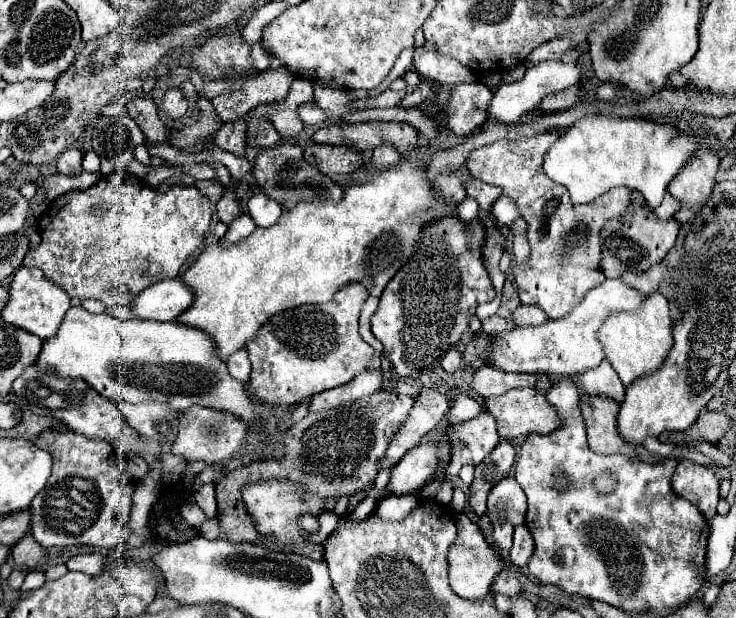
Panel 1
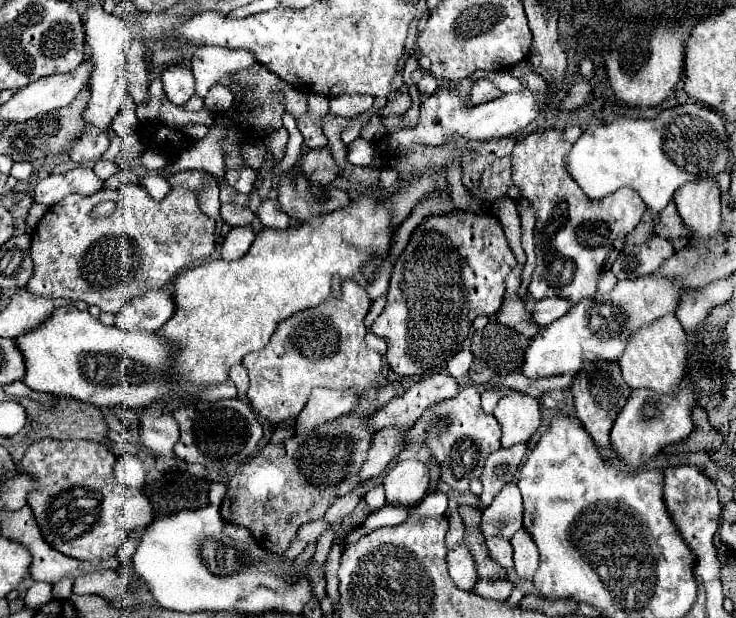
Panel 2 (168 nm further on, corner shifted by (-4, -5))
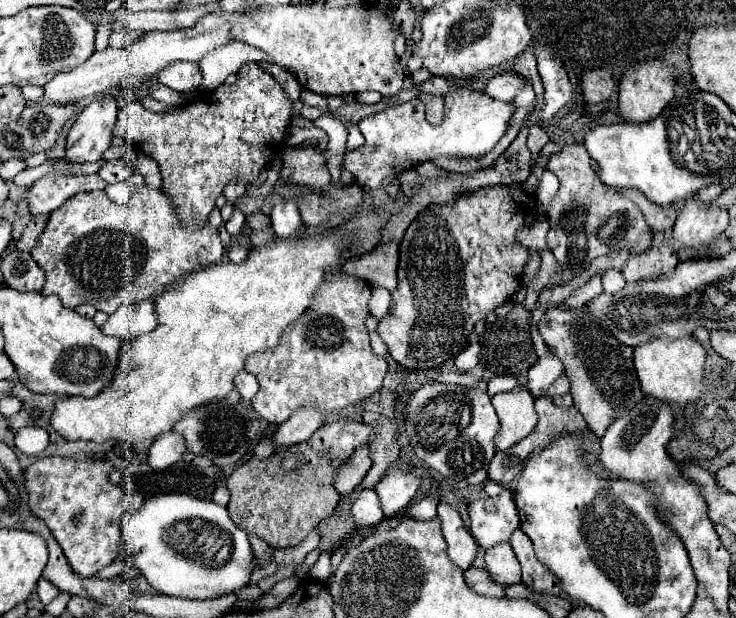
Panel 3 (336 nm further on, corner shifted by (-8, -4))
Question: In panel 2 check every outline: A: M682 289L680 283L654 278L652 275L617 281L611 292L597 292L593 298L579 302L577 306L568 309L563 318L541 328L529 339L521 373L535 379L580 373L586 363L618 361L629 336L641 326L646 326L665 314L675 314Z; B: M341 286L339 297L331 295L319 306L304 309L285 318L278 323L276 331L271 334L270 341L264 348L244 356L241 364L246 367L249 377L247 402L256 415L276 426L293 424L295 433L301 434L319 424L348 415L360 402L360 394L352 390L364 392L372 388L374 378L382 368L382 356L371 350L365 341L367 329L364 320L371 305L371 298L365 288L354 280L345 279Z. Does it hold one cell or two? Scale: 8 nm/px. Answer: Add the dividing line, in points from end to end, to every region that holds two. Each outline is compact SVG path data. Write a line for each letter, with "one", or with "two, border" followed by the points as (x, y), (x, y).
A: one
B: two, border (351, 390), (315, 388), (309, 394), (309, 398), (294, 419), (293, 424)

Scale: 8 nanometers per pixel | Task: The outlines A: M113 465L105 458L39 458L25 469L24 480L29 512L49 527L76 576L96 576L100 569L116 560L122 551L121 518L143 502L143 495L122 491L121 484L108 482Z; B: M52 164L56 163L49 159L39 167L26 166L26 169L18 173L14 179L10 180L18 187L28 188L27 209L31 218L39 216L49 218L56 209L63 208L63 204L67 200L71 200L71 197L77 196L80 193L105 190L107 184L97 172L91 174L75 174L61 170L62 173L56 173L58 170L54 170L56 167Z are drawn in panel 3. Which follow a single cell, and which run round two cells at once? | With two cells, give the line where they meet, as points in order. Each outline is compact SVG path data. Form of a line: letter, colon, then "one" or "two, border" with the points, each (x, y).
A: one
B: two, border (54, 170), (49, 170), (27, 187)

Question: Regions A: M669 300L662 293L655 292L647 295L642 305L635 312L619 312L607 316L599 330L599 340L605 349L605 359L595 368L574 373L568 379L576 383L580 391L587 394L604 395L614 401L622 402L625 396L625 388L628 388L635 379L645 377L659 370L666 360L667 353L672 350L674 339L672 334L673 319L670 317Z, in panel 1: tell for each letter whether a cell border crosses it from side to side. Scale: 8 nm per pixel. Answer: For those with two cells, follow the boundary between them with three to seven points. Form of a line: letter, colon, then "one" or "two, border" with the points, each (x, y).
A: two, border (605, 359), (611, 364), (624, 388)

